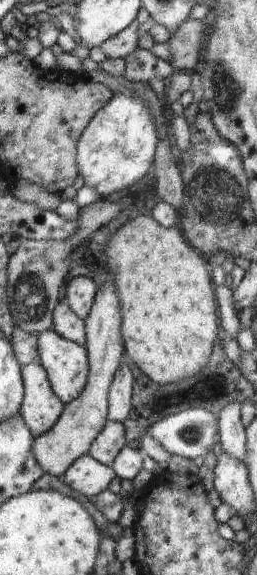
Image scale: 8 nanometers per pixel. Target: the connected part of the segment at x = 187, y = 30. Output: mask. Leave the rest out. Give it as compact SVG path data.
M187 20L168 40L169 51L173 55L170 64L176 70L192 73L199 66L199 55L203 49L205 26L201 20Z

